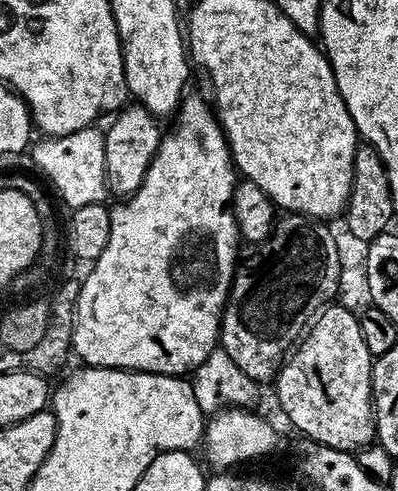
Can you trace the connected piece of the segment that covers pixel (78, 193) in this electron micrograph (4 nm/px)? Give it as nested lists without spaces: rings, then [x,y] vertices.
[[[90,125],[67,136],[46,140],[42,147],[35,145],[30,148],[36,168],[44,171],[68,208],[88,206],[95,202],[102,204],[109,195],[103,134],[102,130],[97,131]]]

